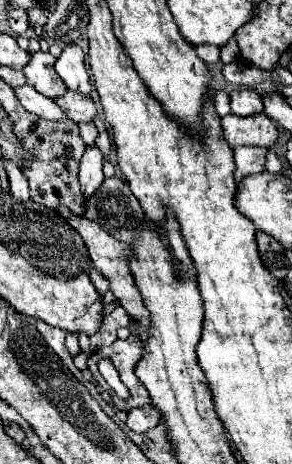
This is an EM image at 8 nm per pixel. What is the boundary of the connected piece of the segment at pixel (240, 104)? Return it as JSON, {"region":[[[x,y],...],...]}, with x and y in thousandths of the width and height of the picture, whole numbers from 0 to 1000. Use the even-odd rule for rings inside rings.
{"region":[[[805,192],[791,200],[791,239],[818,252],[880,248],[901,239],[901,213],[873,192]]]}

